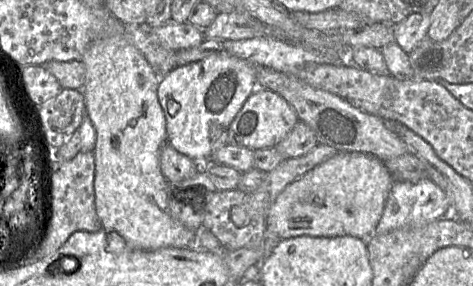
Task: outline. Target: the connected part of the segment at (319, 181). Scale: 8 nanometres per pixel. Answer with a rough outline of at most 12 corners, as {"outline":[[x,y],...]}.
{"outline":[[339,152],[268,211],[280,239],[367,240],[393,182],[377,157]]}

